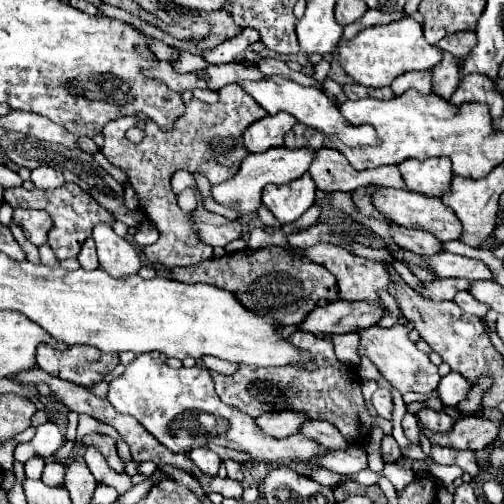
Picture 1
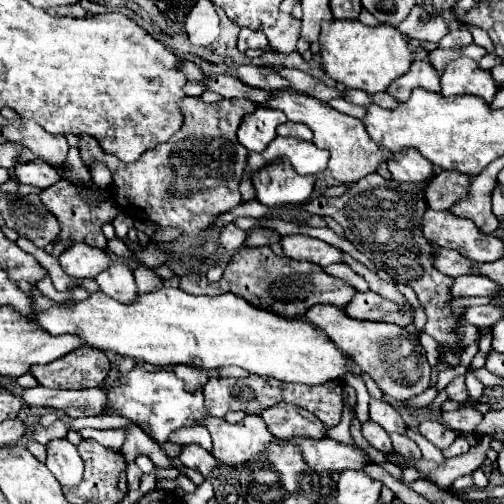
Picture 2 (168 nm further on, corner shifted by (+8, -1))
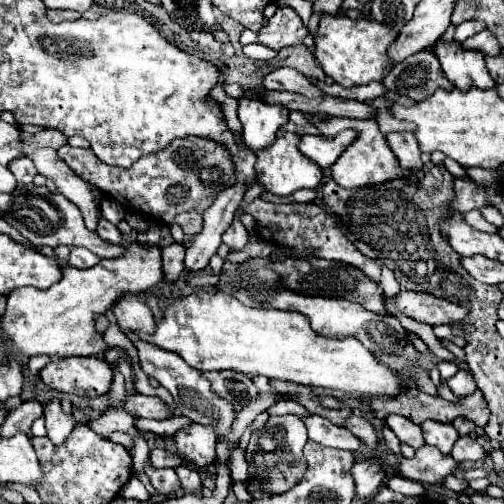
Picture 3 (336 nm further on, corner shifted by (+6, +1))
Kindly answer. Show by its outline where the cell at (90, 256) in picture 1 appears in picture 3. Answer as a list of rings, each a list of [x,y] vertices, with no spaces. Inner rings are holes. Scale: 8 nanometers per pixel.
[[[72,248],[68,262],[70,262],[70,266],[74,266],[74,268],[86,270],[86,268],[96,266],[96,264],[100,262],[100,258],[98,258],[96,254],[92,254],[90,250],[86,250],[86,248]]]

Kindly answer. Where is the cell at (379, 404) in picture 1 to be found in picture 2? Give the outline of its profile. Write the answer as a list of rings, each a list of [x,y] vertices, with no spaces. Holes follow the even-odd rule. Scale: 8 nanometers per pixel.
[[[370,400],[370,418],[374,422],[378,422],[386,432],[396,432],[396,434],[404,434],[406,432],[406,422],[402,420],[402,416],[384,400]]]

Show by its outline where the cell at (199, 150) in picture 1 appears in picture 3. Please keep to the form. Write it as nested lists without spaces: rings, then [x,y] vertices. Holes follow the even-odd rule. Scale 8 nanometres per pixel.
[[[194,136],[174,140],[164,150],[140,158],[130,168],[108,166],[92,150],[72,148],[68,144],[58,150],[58,156],[82,180],[100,188],[124,208],[150,214],[156,220],[176,220],[186,236],[194,236],[202,230],[202,214],[214,202],[216,194],[236,184],[230,152],[212,140]]]

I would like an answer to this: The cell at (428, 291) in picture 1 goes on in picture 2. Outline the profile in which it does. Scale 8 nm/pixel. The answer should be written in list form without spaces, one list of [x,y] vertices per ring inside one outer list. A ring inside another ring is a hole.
[[[468,274],[468,276],[454,278],[450,294],[452,296],[492,296],[498,290],[500,290],[500,286],[496,286],[486,276],[472,276],[472,274]]]

